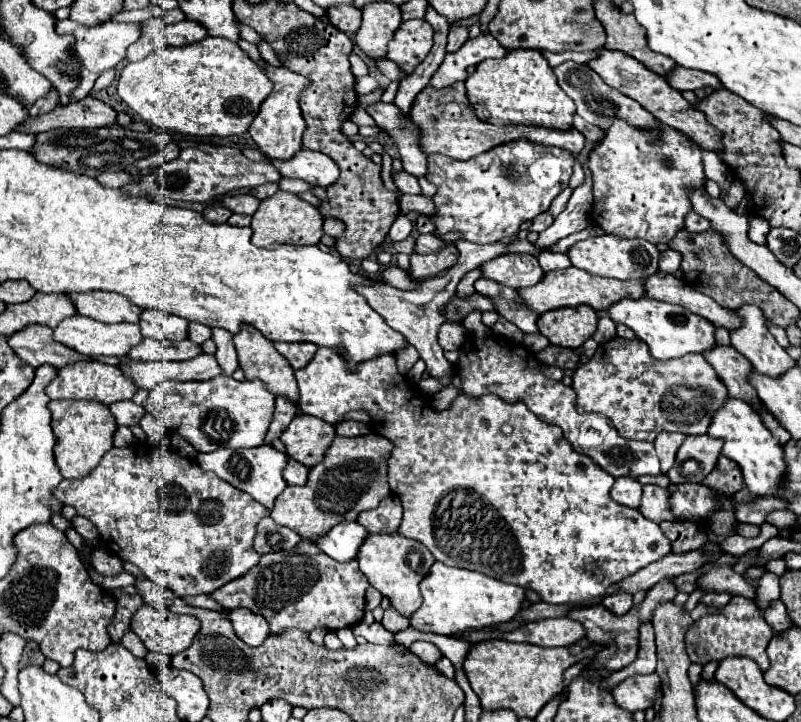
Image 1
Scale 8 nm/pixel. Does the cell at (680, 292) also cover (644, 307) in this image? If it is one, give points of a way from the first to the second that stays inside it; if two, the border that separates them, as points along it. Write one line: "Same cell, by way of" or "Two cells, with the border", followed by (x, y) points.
Two cells, with the border (644, 297), (682, 306), (686, 311), (706, 318), (716, 327)

